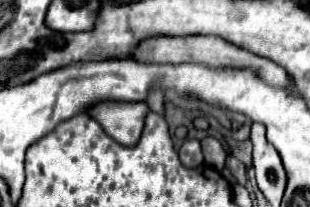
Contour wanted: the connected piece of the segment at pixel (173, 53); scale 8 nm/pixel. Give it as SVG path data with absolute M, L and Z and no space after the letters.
M194 34L194 36L154 36L148 40L142 40L140 44L134 46L132 56L142 60L142 62L156 62L156 64L182 64L182 62L202 62L206 66L212 68L222 68L222 66L232 66L232 68L252 68L256 70L266 82L274 84L274 86L288 86L288 74L282 66L278 66L276 62L268 60L268 58L260 58L244 48L238 48L230 42L226 42L220 36L212 36L212 34Z

